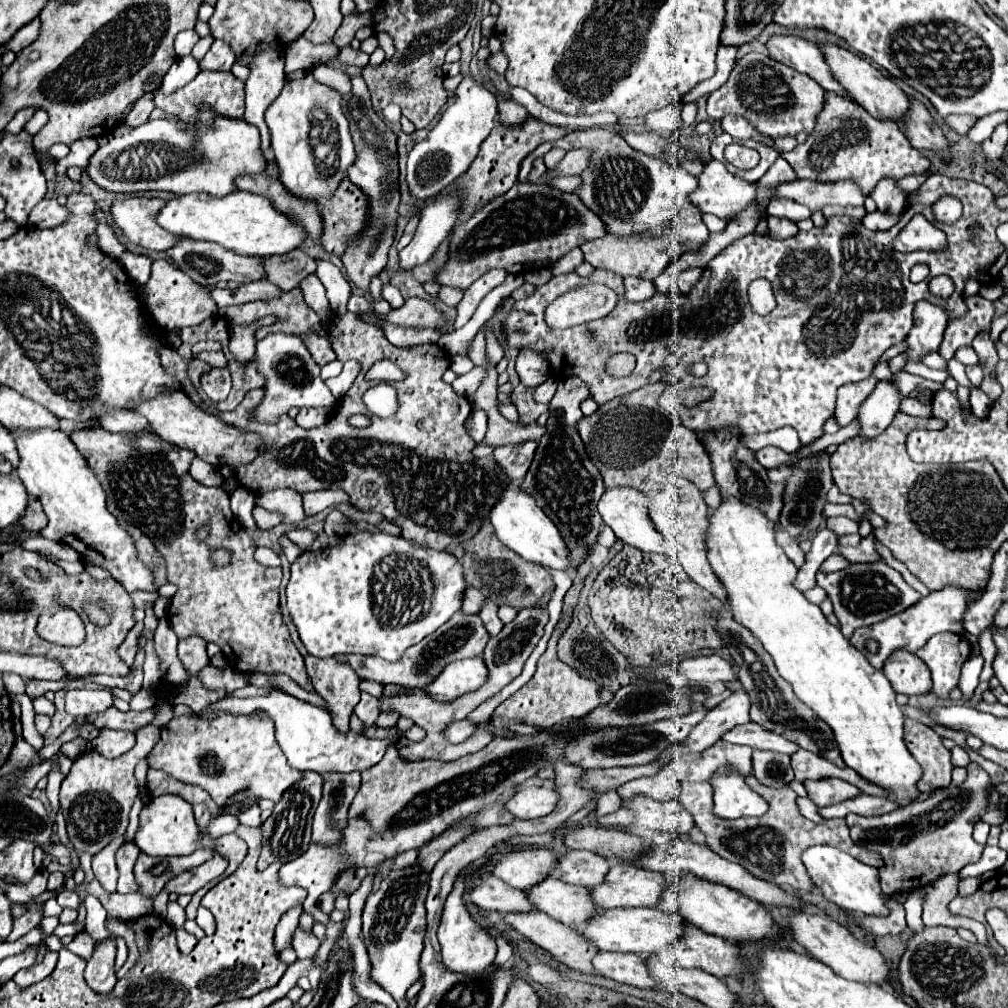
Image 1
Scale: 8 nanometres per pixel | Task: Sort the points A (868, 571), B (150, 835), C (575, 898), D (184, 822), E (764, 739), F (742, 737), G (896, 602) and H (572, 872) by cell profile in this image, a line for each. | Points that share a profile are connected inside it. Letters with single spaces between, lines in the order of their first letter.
A G
B D
C
E F
H

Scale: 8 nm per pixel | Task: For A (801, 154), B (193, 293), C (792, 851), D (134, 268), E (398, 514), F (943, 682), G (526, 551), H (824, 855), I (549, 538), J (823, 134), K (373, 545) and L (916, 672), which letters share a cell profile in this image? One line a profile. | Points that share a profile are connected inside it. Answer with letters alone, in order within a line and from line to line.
A J
B
C
D
E
F
G I
H
K
L

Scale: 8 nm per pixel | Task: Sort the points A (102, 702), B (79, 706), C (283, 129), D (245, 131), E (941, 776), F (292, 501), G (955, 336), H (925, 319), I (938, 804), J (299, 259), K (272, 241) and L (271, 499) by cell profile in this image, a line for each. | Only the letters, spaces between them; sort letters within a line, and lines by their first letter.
A B
C
D
E
F L
G
H
I
J
K

